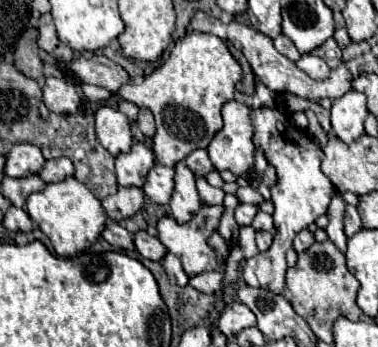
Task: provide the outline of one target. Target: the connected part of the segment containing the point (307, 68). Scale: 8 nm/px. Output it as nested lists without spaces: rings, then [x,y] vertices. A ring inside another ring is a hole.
[[[303,55],[299,61],[297,61],[297,67],[303,69],[311,79],[315,81],[321,81],[329,75],[329,67],[327,63],[321,59],[321,57],[315,57],[315,55]]]

